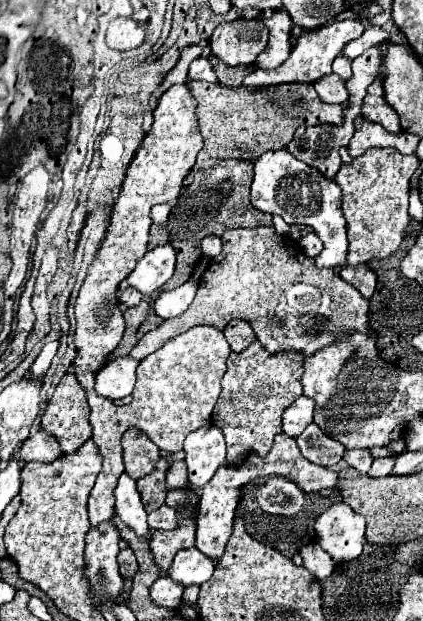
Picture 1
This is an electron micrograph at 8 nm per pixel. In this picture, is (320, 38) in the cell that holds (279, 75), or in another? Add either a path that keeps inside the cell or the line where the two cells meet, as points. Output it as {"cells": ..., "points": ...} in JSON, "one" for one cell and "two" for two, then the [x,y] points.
{"cells":"one","points":[[297,57]]}

